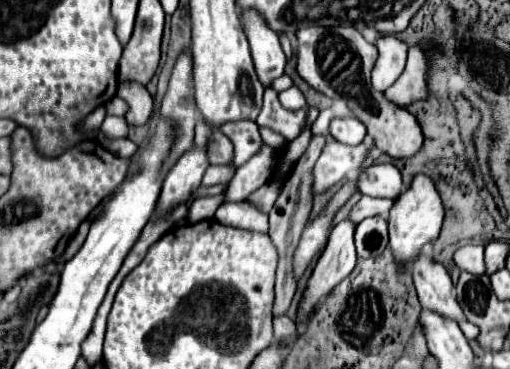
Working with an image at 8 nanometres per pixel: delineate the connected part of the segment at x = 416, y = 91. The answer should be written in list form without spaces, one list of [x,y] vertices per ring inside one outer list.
[[[411,47],[405,71],[385,91],[385,97],[391,99],[391,103],[399,103],[399,105],[425,99],[427,97],[425,79],[427,79],[427,59],[423,53],[423,47]]]

